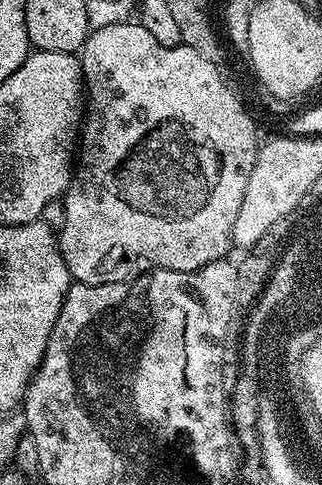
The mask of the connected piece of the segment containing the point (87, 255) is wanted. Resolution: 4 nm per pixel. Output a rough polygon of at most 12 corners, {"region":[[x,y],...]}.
{"region":[[92,29],[72,279],[232,249],[255,163],[212,59]]}

